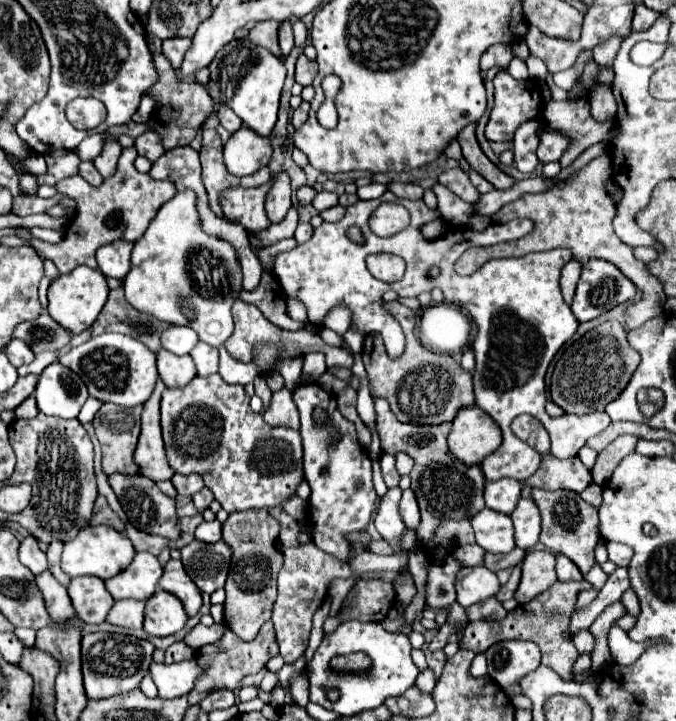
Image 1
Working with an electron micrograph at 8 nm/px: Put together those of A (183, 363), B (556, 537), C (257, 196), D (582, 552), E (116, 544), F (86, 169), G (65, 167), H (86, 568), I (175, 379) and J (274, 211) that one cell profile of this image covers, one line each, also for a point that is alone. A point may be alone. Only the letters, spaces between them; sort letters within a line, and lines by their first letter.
A I
B D
C
E H
F
G
J

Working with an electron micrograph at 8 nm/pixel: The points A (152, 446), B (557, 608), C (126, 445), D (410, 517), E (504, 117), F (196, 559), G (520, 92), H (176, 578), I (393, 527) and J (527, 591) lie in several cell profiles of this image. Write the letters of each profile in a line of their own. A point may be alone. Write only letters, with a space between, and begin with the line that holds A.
A
B
C
D
E G
F
H
I
J

